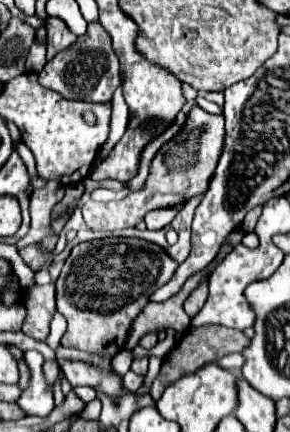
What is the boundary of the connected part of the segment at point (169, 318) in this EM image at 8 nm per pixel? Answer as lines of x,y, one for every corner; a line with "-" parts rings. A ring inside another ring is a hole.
213,263
207,265
201,273
193,275
185,283
185,287
173,299
169,299
165,303
147,303
145,309
135,319
135,323
133,323
131,331
129,331
129,339
127,339
125,347
133,349
137,345
137,341
139,341
139,337
143,333
147,333
147,331
153,331
153,329
169,329
171,327
171,329
175,329
179,333
187,331
187,327
189,327
189,315
183,311
183,301
199,285
201,277
205,273
209,273
209,271
213,271

